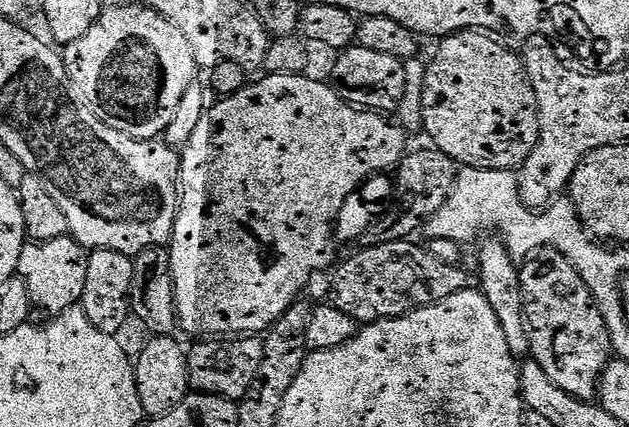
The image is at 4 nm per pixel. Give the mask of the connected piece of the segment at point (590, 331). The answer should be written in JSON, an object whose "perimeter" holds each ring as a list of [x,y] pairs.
{"perimeter":[[[545,248],[533,254],[521,266],[520,272],[530,352],[533,360],[544,369],[545,375],[550,373],[550,365],[546,365],[546,361],[558,361],[558,357],[550,357],[550,353],[602,353],[602,361],[609,365],[612,350],[608,327],[594,303],[593,295],[572,263],[568,263],[568,259],[555,249]]]}

